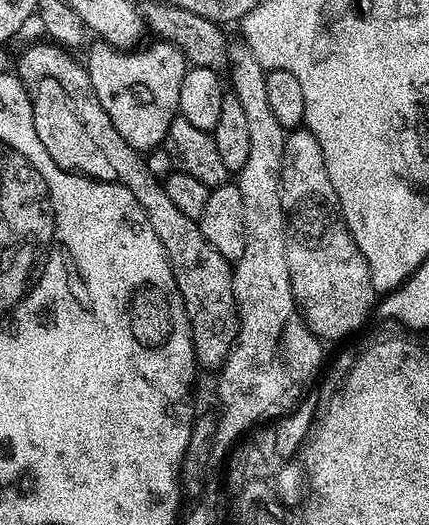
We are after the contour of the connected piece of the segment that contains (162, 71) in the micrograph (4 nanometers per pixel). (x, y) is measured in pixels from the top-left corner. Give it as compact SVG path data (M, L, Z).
M100 41L94 44L89 59L84 60L85 70L91 77L95 97L99 97L99 105L107 117L111 117L111 125L115 125L119 137L137 151L148 153L162 146L171 121L179 115L179 89L187 70L184 53L164 41L140 49L118 49Z

